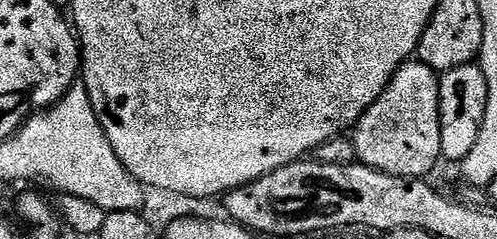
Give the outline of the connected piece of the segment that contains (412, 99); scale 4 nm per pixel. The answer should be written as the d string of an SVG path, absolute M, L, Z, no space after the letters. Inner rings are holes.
M410 60L399 67L387 88L358 120L351 137L362 166L382 170L400 178L424 179L436 162L442 161L439 148L439 81L438 71L427 64Z

